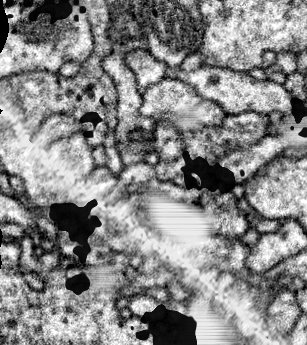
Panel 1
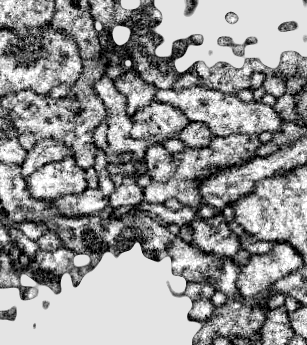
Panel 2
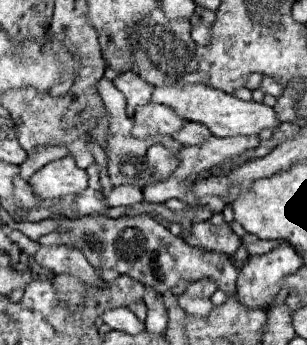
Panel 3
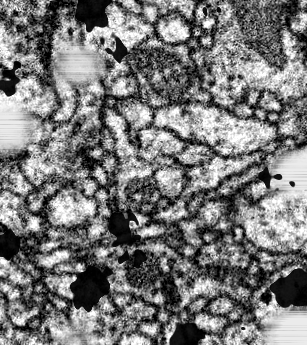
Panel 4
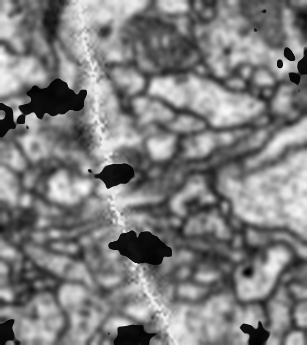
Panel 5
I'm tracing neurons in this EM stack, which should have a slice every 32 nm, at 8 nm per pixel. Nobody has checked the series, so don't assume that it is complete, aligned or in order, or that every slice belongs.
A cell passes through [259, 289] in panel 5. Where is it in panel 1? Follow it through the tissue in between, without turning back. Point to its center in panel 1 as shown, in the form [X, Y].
[289, 240]

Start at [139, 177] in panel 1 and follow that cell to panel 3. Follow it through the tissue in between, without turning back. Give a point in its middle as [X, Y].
[122, 196]

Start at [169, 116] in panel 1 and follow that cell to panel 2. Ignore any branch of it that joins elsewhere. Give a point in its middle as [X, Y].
[157, 122]

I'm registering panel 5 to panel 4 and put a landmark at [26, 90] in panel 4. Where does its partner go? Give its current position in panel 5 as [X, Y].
[29, 66]

